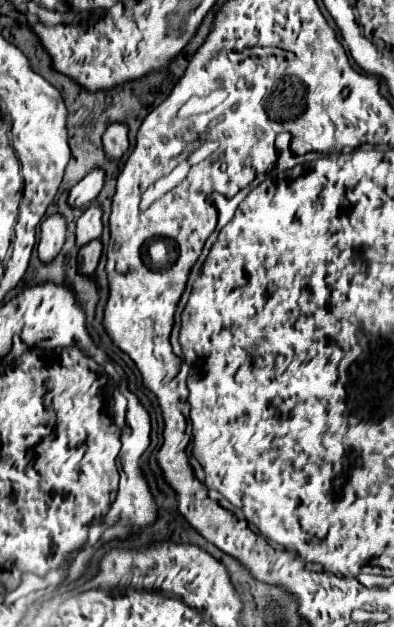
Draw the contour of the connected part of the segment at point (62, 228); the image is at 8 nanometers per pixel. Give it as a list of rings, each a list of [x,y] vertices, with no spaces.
[[[54,212],[42,222],[40,230],[40,244],[38,244],[38,258],[42,262],[50,262],[66,242],[66,218],[60,212]]]

